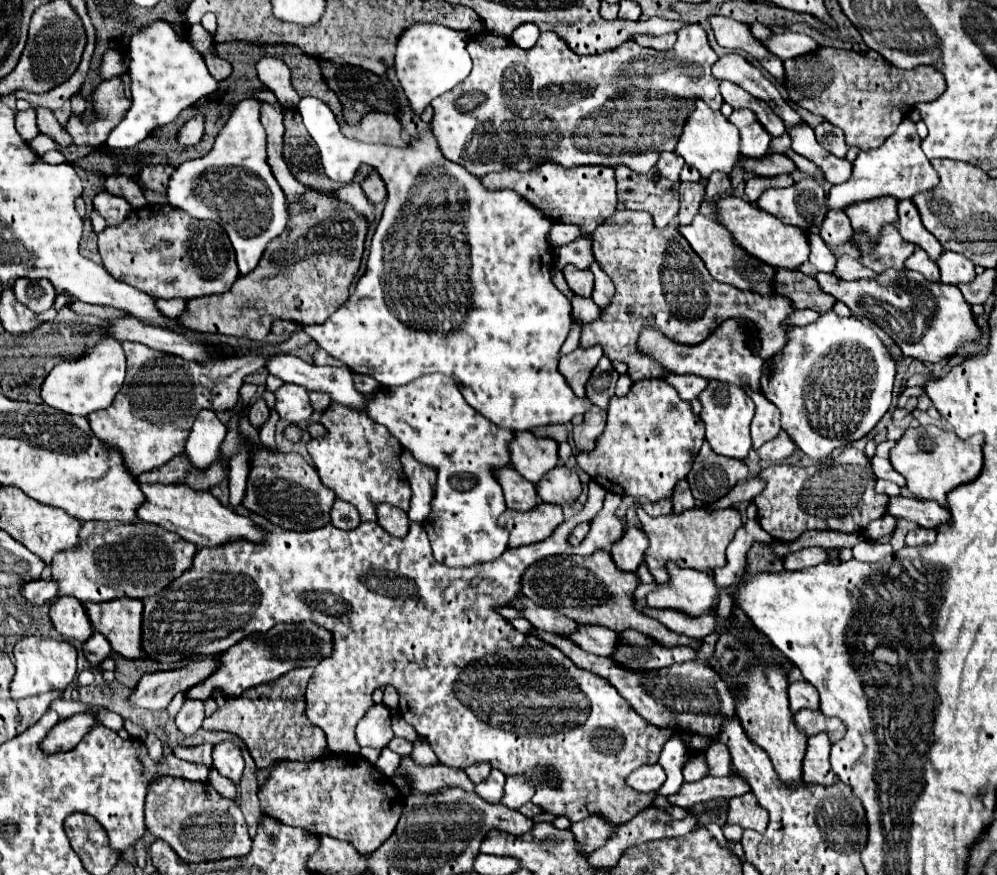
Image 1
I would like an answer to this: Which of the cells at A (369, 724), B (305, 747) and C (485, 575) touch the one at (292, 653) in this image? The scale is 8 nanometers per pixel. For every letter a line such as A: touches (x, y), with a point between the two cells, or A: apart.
A: apart
B: touches (271, 681)
C: touches (291, 622)

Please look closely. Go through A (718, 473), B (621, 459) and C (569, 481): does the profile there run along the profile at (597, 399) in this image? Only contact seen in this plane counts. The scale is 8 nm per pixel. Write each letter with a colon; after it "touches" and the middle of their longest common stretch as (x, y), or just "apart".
A: apart
B: touches (608, 401)
C: apart

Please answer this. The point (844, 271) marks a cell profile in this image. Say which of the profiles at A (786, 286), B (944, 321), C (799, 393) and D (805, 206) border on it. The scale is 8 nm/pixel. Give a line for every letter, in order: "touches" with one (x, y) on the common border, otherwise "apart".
A: apart
B: touches (852, 279)
C: apart
D: apart

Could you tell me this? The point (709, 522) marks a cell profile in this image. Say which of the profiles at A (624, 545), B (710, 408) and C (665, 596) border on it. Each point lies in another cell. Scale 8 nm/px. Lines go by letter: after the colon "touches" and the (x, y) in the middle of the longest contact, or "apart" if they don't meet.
A: touches (648, 543)
B: apart
C: touches (681, 567)

